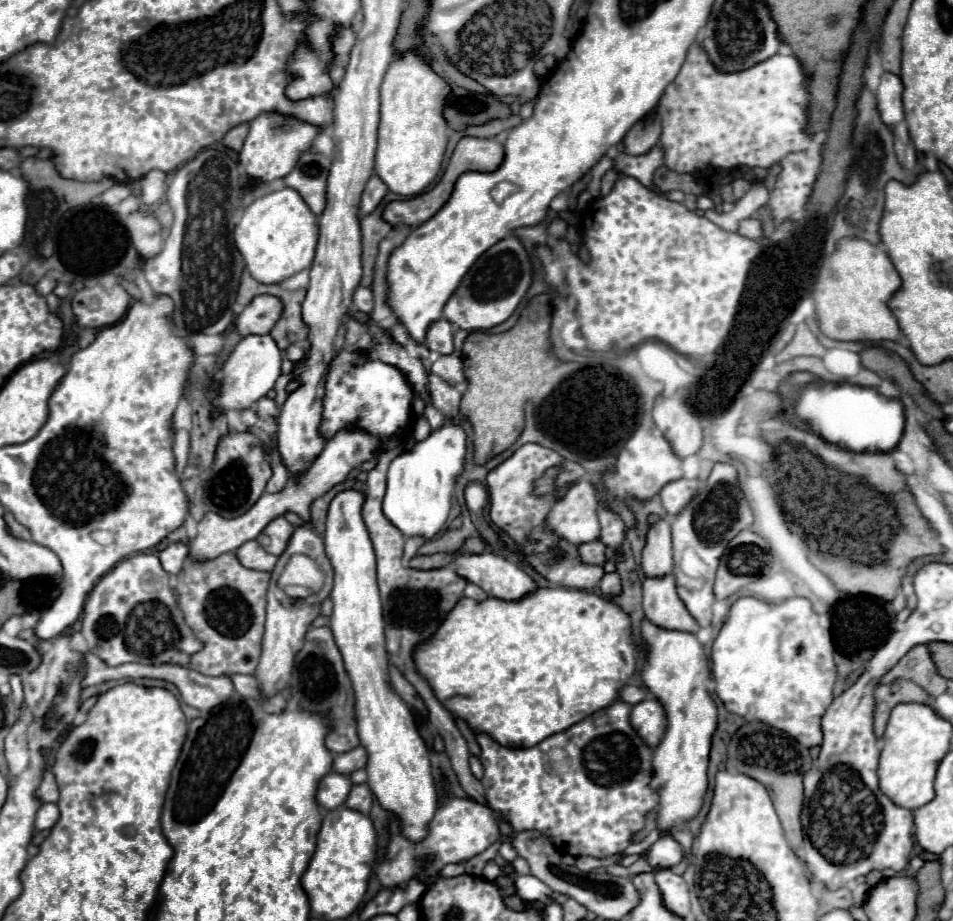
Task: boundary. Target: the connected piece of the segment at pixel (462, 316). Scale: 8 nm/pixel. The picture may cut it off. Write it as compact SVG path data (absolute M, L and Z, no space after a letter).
M516 236L504 238L488 248L462 278L454 296L444 306L446 320L458 324L460 328L474 330L490 330L512 316L524 294L532 284L532 264L526 248Z

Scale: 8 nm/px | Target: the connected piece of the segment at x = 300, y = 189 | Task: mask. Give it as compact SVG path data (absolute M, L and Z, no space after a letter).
M302 152L292 172L284 178L284 184L294 188L308 208L320 216L326 206L326 178L330 170L330 158L316 152Z

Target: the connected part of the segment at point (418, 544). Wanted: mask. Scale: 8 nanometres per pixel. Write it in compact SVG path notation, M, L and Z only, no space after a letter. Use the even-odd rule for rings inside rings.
M408 538L406 540L406 548L404 548L404 564L408 564L408 560L424 546L424 538Z

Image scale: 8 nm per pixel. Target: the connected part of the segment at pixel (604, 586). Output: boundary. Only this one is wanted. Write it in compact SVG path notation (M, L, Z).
M608 572L600 580L600 590L604 596L614 596L620 592L620 576L616 572Z

